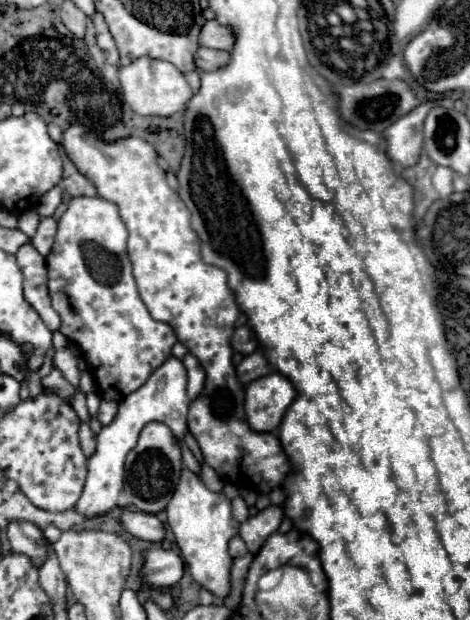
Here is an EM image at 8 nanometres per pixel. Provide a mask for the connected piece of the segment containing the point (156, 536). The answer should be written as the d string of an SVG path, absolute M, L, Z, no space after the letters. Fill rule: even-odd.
M124 507L118 521L130 535L138 539L152 541L152 543L160 543L164 539L164 527L156 515L142 513L142 511L130 511Z

